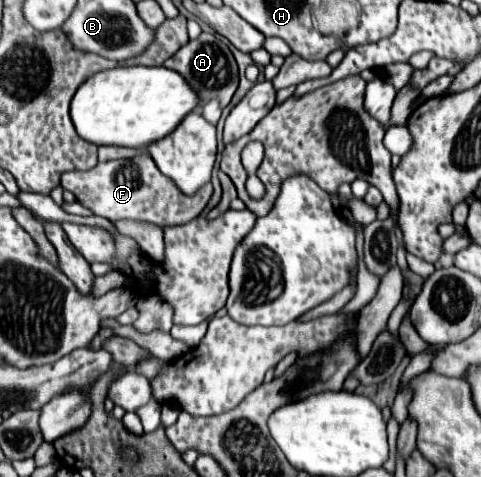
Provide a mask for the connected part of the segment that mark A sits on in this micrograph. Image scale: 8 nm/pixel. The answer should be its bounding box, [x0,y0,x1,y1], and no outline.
[164,33,238,107]

